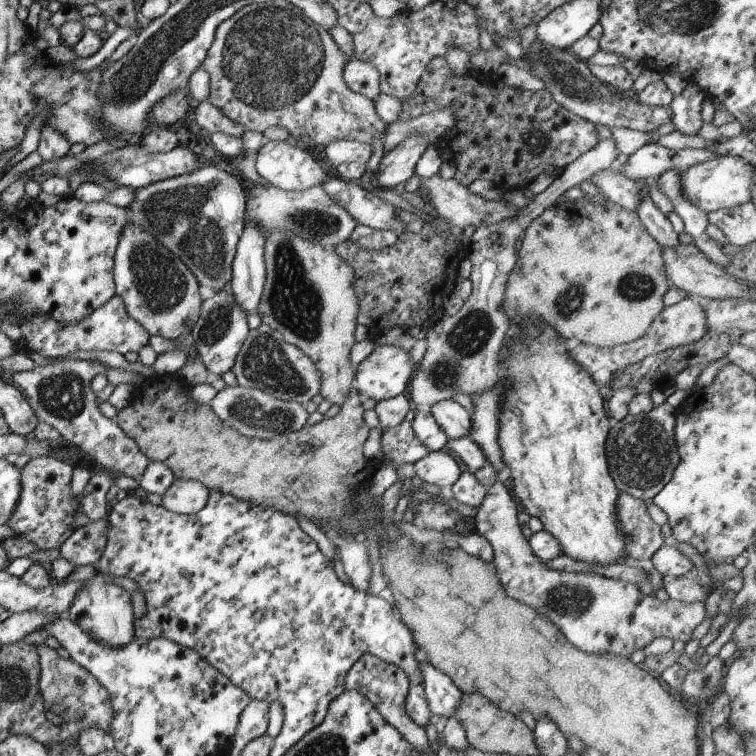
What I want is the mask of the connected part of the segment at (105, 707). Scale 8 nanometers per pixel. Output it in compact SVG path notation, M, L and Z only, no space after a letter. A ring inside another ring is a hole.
M41 643L36 645L37 660L40 666L39 694L43 701L45 712L50 712L61 719L62 727L71 723L76 731L73 737L76 737L81 730L85 728L99 728L103 734L107 732L107 726L113 718L113 710L109 704L107 690L105 690L85 669L81 668L77 662L71 659L61 658L57 651ZM53 706L59 706L59 711L54 711Z

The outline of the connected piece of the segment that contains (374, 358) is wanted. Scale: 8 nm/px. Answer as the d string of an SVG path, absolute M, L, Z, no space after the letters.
M393 345L375 346L355 366L351 387L363 399L375 402L407 393L415 364L409 354Z

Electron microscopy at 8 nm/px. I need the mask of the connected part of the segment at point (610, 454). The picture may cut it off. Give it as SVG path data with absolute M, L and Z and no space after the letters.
M666 402L654 406L647 414L627 416L619 422L609 418L609 430L605 439L605 458L609 474L618 492L637 500L651 500L666 480L671 478L678 463L674 441L674 409Z

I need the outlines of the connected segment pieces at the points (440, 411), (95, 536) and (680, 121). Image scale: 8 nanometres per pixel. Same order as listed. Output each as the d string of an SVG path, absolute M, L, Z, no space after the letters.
M451 399L440 400L437 404L433 404L429 410L448 440L469 436L469 430L471 430L469 418L471 416L457 402Z
M106 518L87 521L69 534L58 548L58 557L67 560L73 568L93 566L97 570L97 562L106 546L107 528Z
M689 82L682 91L675 95L668 104L671 108L671 120L674 130L693 136L701 128L701 102L705 93L695 84Z

